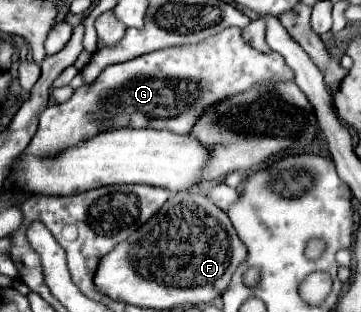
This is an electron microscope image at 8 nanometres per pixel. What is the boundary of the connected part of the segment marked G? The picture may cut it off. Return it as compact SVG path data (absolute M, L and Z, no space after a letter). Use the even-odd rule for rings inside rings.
M229 28L223 30L221 34L215 34L213 38L207 38L205 42L197 42L195 46L175 46L167 50L157 50L129 62L107 66L95 82L79 86L67 102L49 104L47 110L41 112L39 130L33 136L31 144L25 148L25 154L35 158L51 158L67 148L79 146L81 142L101 132L117 128L155 128L155 130L171 130L177 134L189 134L199 116L207 108L221 102L221 98L231 98L233 94L241 94L259 82L277 82L277 80L279 82L293 80L293 70L285 66L283 58L277 52L263 54L259 50L253 50L253 46L249 46L243 40L239 28Z

